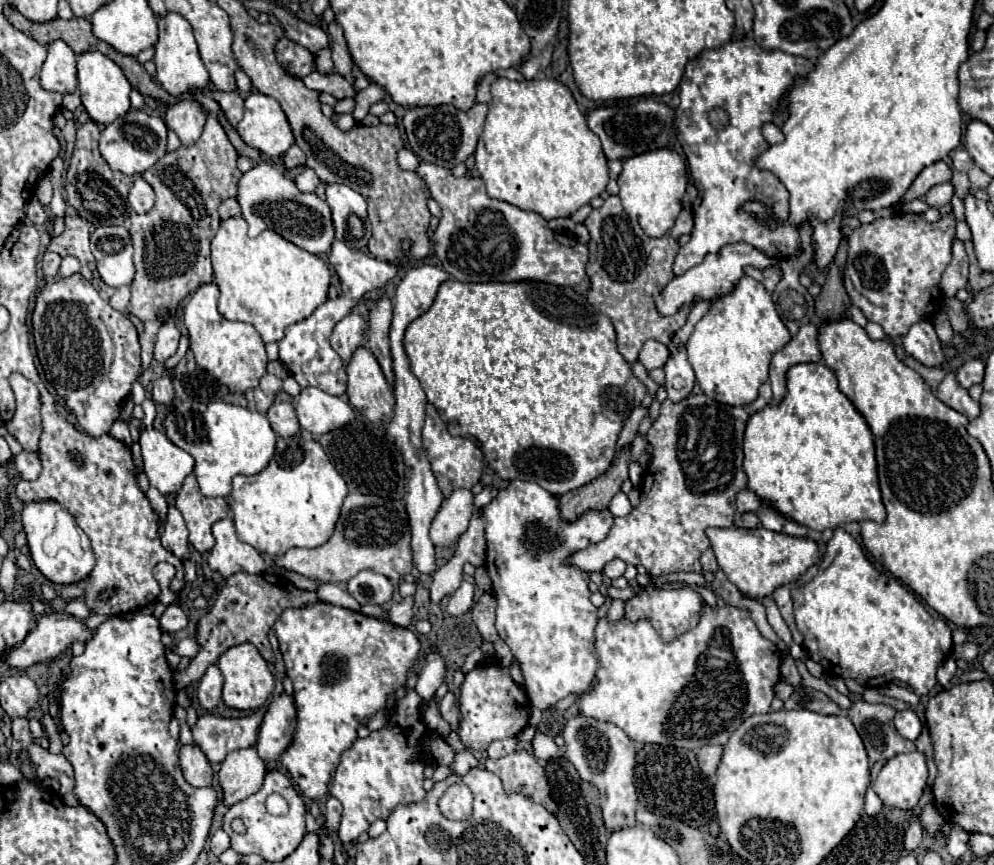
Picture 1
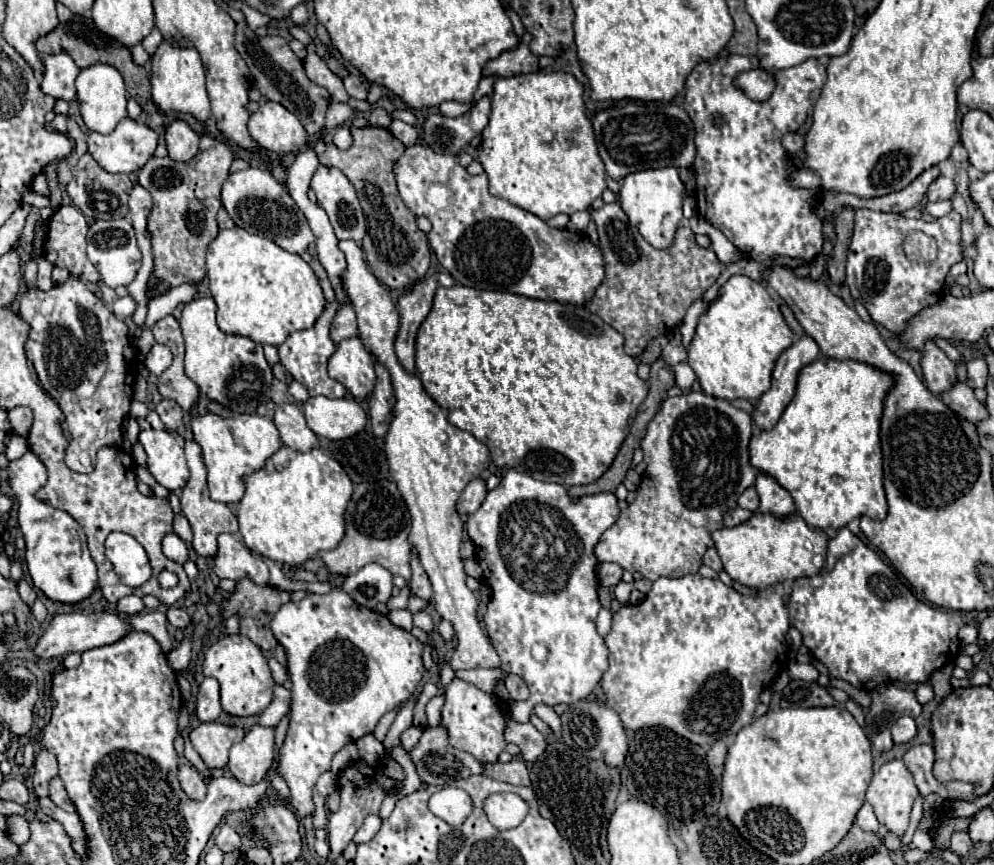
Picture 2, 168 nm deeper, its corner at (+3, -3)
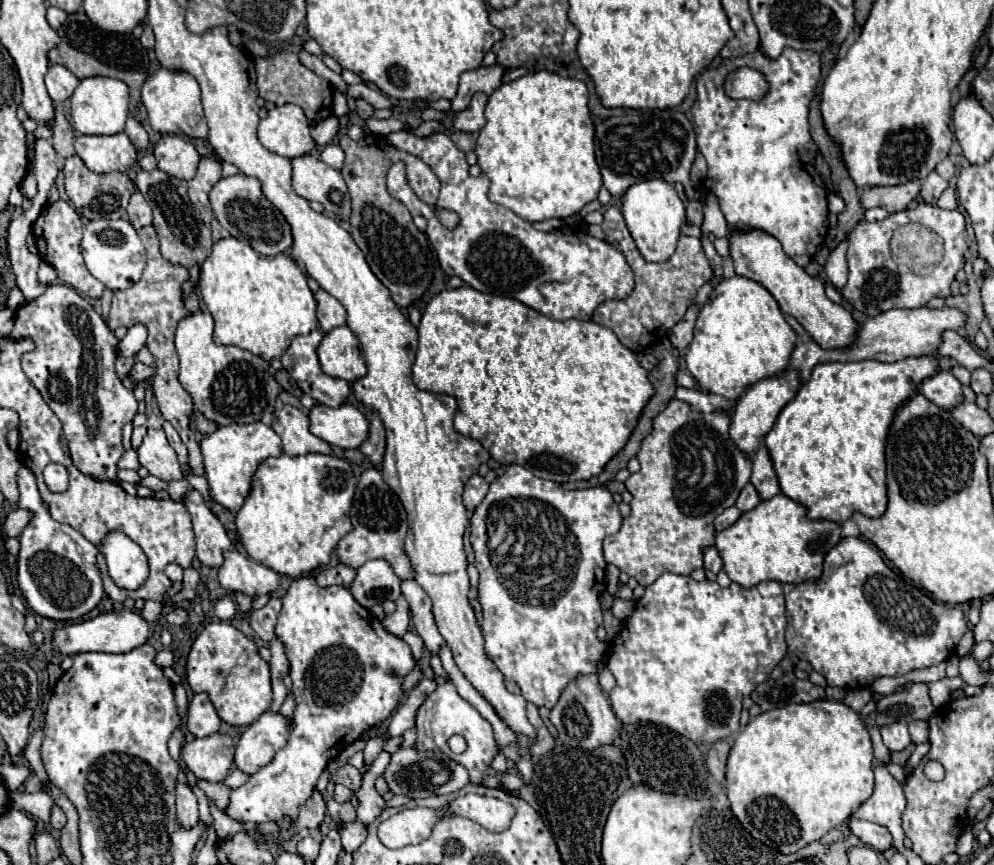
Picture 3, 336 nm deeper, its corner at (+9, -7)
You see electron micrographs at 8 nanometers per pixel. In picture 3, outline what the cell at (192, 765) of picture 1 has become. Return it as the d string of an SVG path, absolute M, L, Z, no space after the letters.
M188 783L176 785L176 821L180 829L192 829L198 825L198 799Z

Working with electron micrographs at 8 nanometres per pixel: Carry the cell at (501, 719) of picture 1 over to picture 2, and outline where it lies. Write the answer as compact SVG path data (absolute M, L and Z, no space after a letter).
M454 679L450 685L444 687L446 703L442 707L442 725L448 729L450 743L458 751L466 751L474 755L480 763L494 763L498 761L500 751L506 747L504 729L508 721L508 711L502 701L494 695L488 695L474 687L464 679Z

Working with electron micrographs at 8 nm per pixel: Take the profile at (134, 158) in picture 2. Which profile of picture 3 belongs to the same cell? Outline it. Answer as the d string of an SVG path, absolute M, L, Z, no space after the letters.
M116 133L110 137L80 135L74 141L74 149L84 165L94 173L124 173L138 161L138 153L126 133Z

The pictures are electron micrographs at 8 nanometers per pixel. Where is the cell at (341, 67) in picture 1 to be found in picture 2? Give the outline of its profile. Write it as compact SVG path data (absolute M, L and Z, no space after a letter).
M350 71L348 75L344 75L344 77L340 77L340 79L342 79L342 83L344 83L344 87L346 87L346 91L348 91L350 97L362 99L362 101L366 99L366 95L368 95L366 83L364 83L364 79L362 79L358 73Z

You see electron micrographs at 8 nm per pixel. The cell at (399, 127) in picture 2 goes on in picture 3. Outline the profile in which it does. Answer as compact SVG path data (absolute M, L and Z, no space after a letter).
M426 121L426 123L422 123L420 127L414 129L414 135L418 135L418 137L428 137L428 135L432 135L434 131L438 131L440 127L442 127L440 121Z

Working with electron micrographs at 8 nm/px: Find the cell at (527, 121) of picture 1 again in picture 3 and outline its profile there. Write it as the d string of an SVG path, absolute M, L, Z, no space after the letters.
M536 71L498 87L488 99L486 125L480 129L474 151L478 165L492 183L488 199L530 223L570 217L594 201L602 187L602 175L594 157L594 123L588 109L588 89L582 81L560 77L558 73Z

